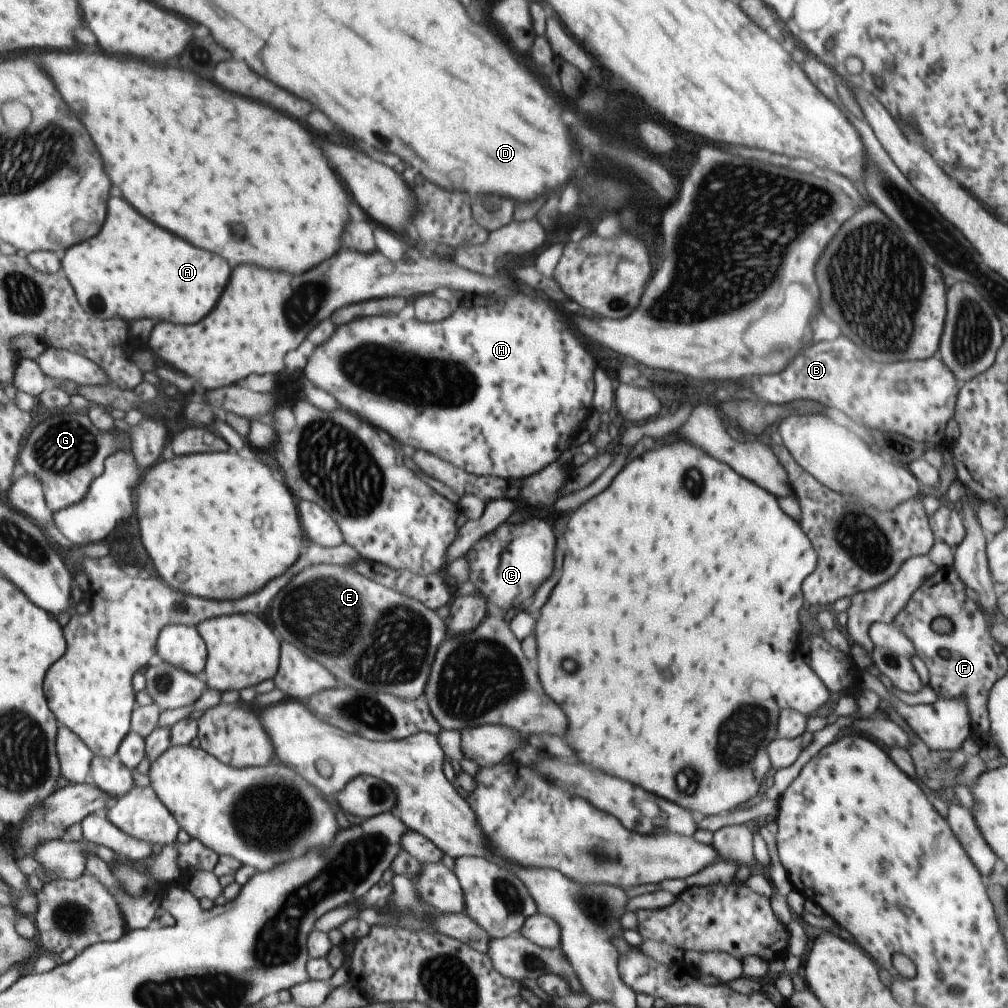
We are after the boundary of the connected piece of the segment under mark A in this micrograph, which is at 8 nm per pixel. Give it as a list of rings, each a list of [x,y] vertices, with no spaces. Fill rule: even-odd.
[[[115,196],[107,206],[107,222],[99,236],[73,246],[62,253],[61,260],[83,310],[106,320],[151,318],[179,324],[201,322],[199,318],[211,312],[231,278],[231,266],[225,258],[195,248],[147,220],[127,200]],[[99,296],[103,300],[97,300]]]

